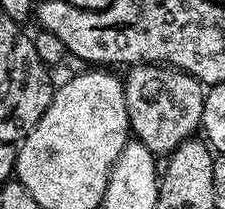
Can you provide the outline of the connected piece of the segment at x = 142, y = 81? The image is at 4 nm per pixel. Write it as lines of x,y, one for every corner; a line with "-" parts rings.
142,64
124,75
125,103
136,141
158,156
168,156
179,144
194,137
201,126
206,87
182,70
164,64

